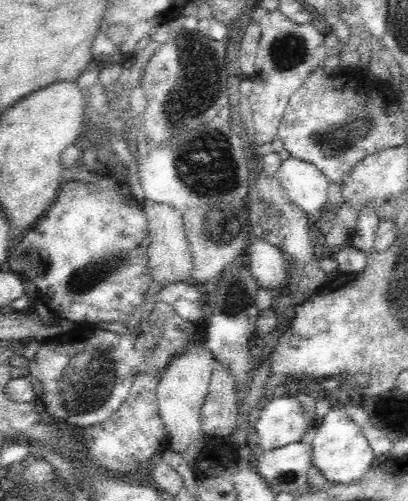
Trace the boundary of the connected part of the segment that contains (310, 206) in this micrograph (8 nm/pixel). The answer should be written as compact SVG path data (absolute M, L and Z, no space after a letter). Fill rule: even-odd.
M291 156L281 161L277 175L288 197L310 218L326 207L330 182L314 164Z

